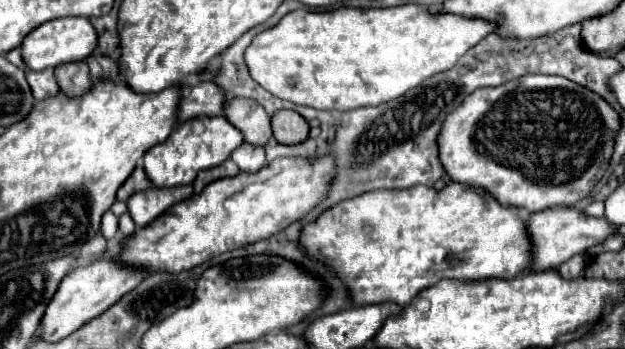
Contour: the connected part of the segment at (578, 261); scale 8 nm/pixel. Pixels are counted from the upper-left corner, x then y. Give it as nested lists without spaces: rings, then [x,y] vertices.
[[[574,255],[572,259],[568,259],[568,261],[560,267],[562,277],[574,279],[574,277],[582,275],[582,271],[584,271],[584,267],[586,267],[586,259],[588,259],[586,255]]]

